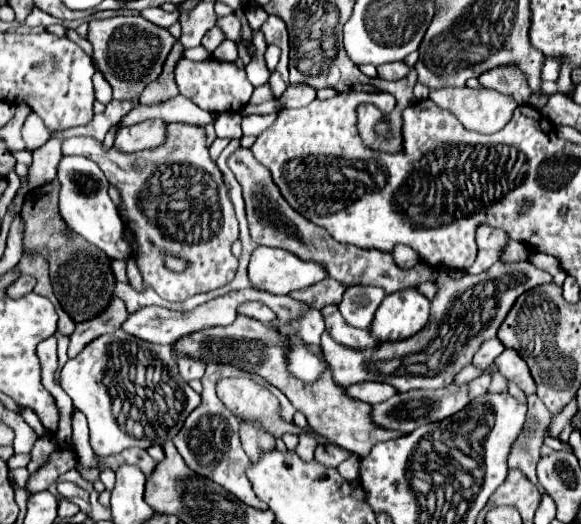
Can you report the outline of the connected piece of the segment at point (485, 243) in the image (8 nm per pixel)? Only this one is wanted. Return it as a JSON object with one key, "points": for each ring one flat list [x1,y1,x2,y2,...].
{"points":[[479,226,477,228,477,260,473,262,473,266,467,270,469,274,481,274,485,270,489,270,489,266,493,266,499,260,499,252,505,246,509,238,503,236,503,232,499,232,497,228,491,226]]}

